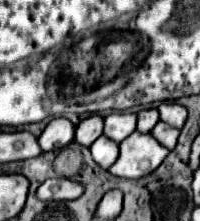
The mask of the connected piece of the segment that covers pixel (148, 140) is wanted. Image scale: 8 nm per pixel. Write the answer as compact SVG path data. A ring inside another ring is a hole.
M135 130L121 142L121 154L109 172L119 178L143 178L151 174L167 154L169 150L161 146L151 134Z

